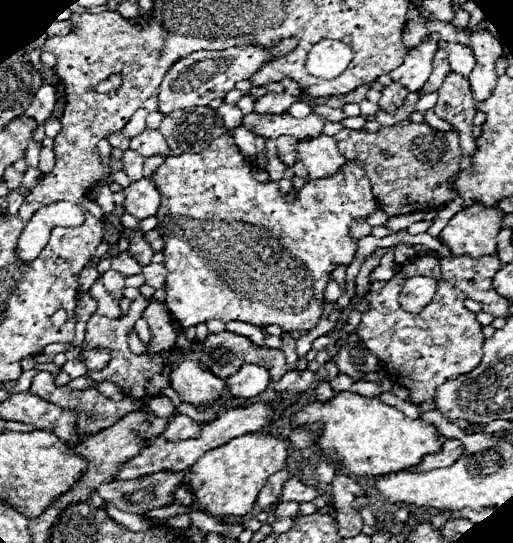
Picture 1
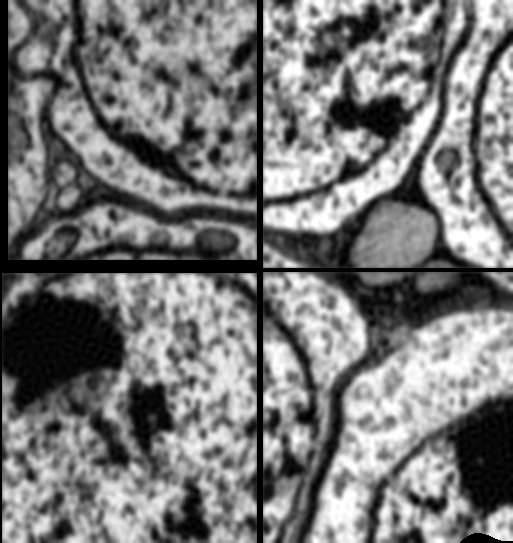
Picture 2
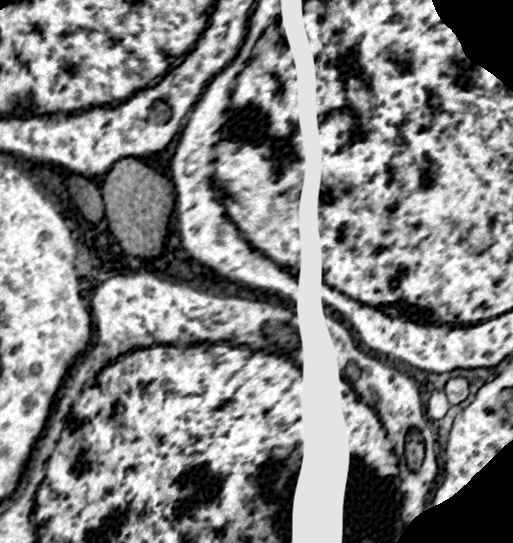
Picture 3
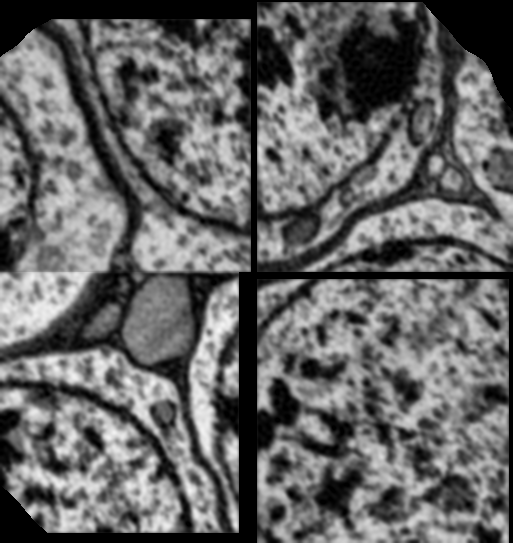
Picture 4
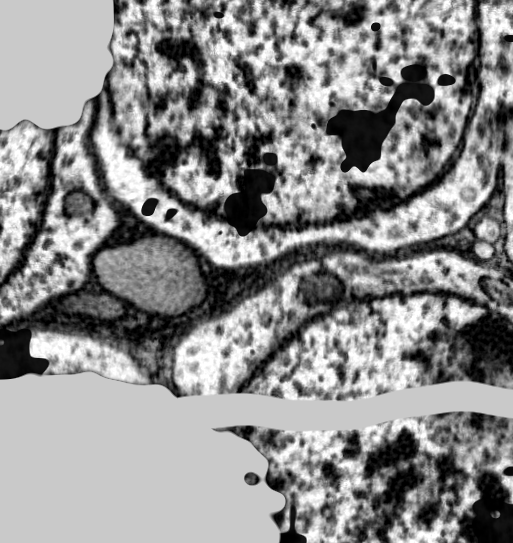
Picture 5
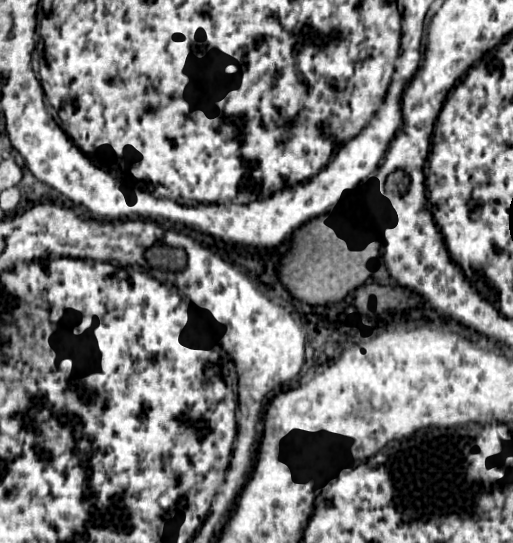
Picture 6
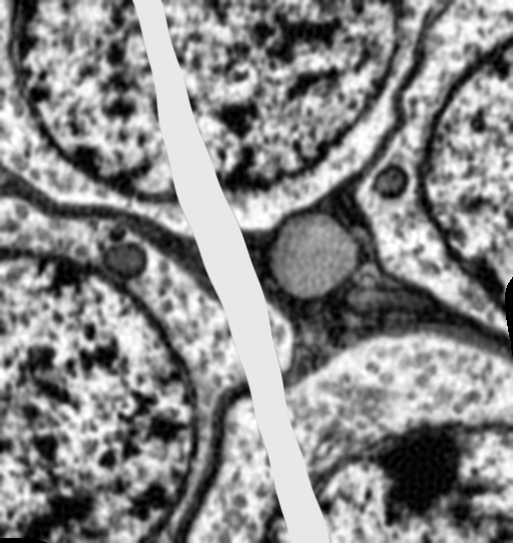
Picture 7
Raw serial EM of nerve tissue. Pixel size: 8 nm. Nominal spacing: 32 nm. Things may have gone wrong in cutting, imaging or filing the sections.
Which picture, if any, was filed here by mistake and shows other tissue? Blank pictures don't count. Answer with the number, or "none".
1

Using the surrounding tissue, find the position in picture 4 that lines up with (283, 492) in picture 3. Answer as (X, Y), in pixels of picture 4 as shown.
(344, 81)

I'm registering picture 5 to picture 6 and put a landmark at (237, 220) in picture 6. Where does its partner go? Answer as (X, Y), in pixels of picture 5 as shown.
(254, 243)

